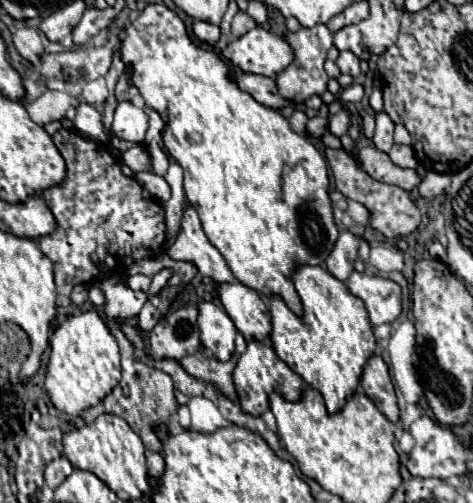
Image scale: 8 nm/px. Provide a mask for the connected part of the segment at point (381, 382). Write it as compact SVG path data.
M373 355L367 361L367 365L363 369L363 377L361 377L361 387L363 387L363 393L375 403L375 407L391 423L399 421L395 389L393 389L391 377L389 377L389 369L387 369L385 361L381 359L381 355Z

